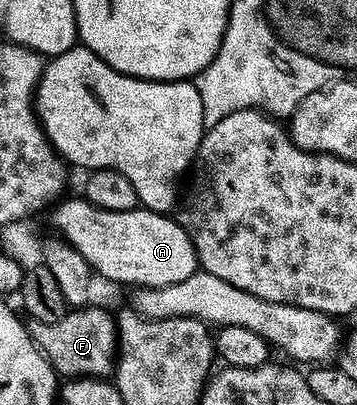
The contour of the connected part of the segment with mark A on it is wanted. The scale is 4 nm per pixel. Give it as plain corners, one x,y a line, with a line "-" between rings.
82,196
63,197
53,210
54,226
58,229
55,231
74,245
97,277
99,274
110,282
135,282
133,285
138,288
167,286
188,280
188,276
200,269
196,248
188,232
166,214
145,208
128,212
97,210

